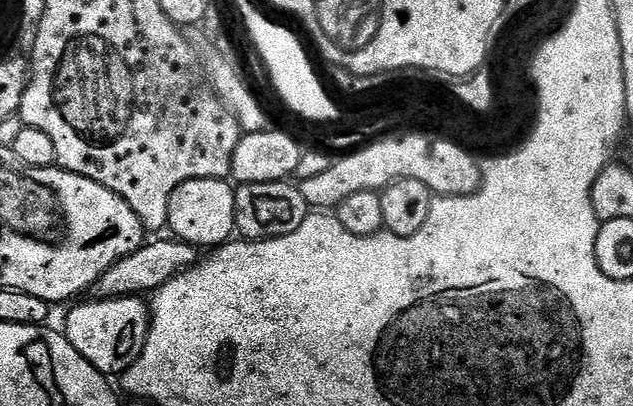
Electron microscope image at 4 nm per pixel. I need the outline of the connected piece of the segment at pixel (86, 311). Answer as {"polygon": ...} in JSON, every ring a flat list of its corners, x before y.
{"polygon":[[142,297,95,298,91,302,80,301,72,305,67,314,65,333,69,344,108,376,121,376,139,359,151,331,151,311]]}

